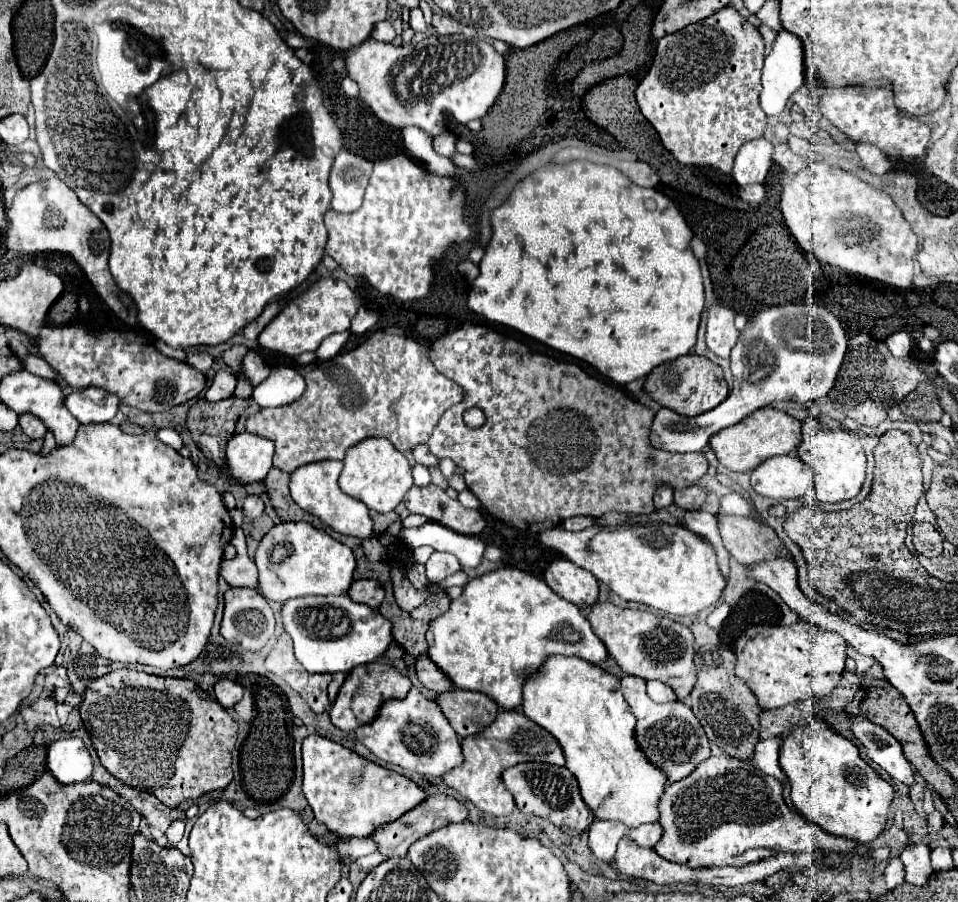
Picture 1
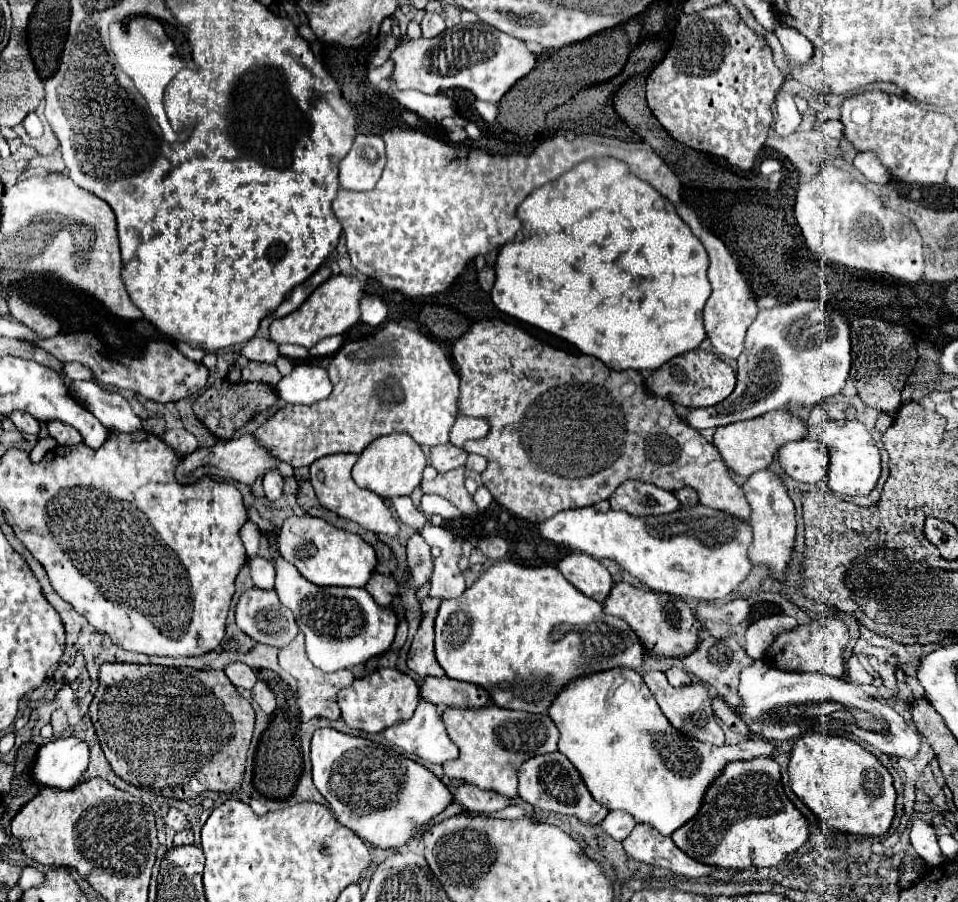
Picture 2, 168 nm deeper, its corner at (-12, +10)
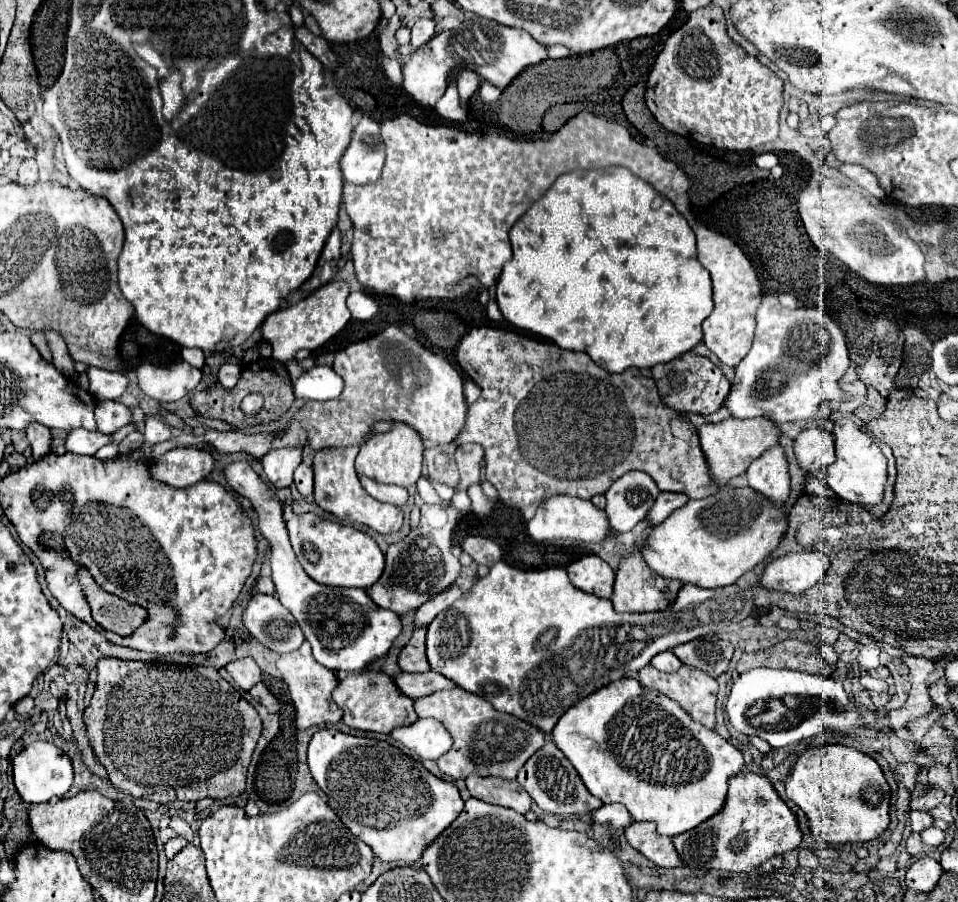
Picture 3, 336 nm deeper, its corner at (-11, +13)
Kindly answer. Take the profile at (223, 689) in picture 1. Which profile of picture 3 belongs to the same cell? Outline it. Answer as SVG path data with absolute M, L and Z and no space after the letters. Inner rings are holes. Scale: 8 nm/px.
M241 658L235 662L229 662L225 666L225 670L231 674L231 678L243 688L243 690L251 690L257 682L261 682L261 670L255 664L253 658Z

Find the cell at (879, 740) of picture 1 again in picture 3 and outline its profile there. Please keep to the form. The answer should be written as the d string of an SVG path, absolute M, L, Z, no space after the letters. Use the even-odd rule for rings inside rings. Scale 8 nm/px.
M761 666L739 674L733 680L725 710L731 726L737 732L759 736L767 740L773 748L795 744L825 728L869 740L879 740L883 736L883 730L867 728L861 722L863 708L847 696L839 680L797 670L775 670Z

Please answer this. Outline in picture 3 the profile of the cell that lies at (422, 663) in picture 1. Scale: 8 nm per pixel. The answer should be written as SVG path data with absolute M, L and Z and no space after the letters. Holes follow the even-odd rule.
M419 626L407 646L399 654L399 666L403 672L429 672L431 666L427 662L425 654L425 636L427 636L427 626Z

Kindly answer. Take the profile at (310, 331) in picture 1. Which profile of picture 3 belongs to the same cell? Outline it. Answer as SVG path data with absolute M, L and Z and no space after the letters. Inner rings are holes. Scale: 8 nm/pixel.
M333 280L333 282L317 288L313 294L309 294L295 306L289 306L285 310L271 314L263 322L263 340L267 340L271 344L273 358L279 362L287 362L295 356L297 350L301 350L301 348L317 350L327 340L331 340L351 320L351 312L345 304L349 292L351 290L345 280Z

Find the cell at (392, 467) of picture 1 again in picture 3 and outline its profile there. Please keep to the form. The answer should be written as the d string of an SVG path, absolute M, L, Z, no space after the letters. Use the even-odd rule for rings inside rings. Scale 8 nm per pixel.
M393 424L391 430L383 434L375 434L361 450L355 460L355 470L357 474L365 478L373 478L379 484L395 484L401 488L411 488L417 484L421 478L421 468L423 468L423 442L405 424Z

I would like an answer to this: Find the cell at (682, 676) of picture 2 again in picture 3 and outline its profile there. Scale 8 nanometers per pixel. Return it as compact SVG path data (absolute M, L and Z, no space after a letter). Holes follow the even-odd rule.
M671 650L657 654L657 656L651 660L651 664L653 664L657 670L661 670L661 672L677 672L677 670L683 666L681 660L679 660Z

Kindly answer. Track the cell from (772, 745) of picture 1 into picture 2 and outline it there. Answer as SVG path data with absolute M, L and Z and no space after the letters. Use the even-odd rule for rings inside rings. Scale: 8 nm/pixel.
M616 667L568 683L566 689L554 699L548 715L560 731L558 751L564 753L570 763L574 763L590 795L610 811L624 809L632 813L636 823L650 823L662 835L672 835L698 813L706 789L714 783L714 779L718 779L718 773L722 773L726 763L750 761L760 755L772 755L774 751L774 745L762 739L746 739L740 745L714 747L706 745L704 741L684 737L684 733L672 729L670 721L666 721L666 715L660 713L660 707L646 683L642 681L642 675L628 667Z

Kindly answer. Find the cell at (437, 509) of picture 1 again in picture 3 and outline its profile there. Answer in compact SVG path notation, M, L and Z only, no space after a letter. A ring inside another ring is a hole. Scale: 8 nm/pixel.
M463 444L457 448L457 468L461 478L455 490L467 490L471 484L479 482L481 460L483 460L483 448L479 444Z

